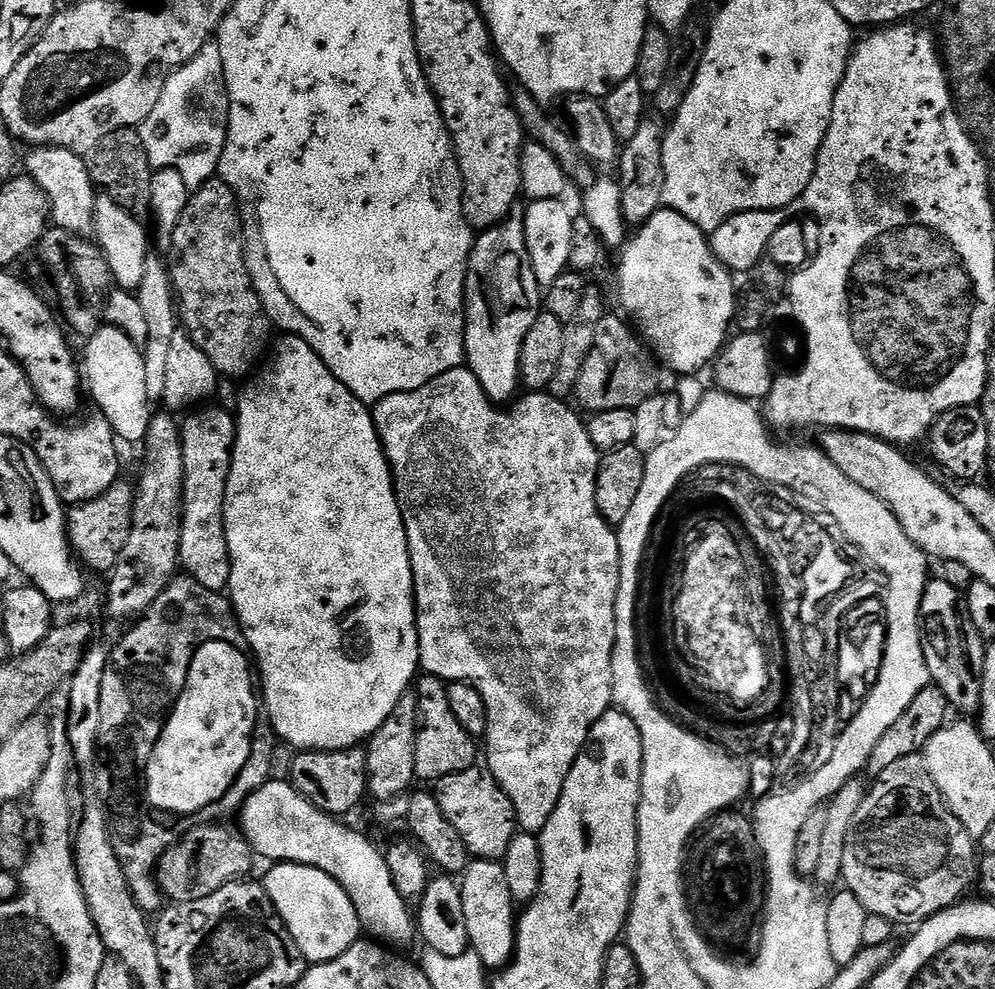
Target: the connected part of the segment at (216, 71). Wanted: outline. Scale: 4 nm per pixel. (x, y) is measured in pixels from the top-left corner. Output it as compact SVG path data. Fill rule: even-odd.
M209 42L176 71L168 75L166 86L162 86L162 98L154 105L154 110L139 125L138 131L142 138L142 146L146 146L146 154L150 158L153 169L173 168L185 176L186 186L190 190L201 188L206 181L217 175L222 150L228 137L228 87L224 81L222 66L222 50L214 42Z

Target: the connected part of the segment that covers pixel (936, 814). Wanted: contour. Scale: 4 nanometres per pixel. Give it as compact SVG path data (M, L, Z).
M923 755L907 756L902 762L894 762L890 770L875 777L873 784L876 785L867 789L846 834L846 846L842 850L843 887L862 902L870 916L890 918L893 922L926 921L957 903L971 884L973 887L978 876L977 841L964 829L962 822L958 822L944 795L934 786Z

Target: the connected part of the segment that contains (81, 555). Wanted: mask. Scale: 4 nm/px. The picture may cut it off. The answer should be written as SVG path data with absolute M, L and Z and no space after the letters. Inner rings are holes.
M124 478L116 480L114 486L106 490L106 494L81 504L73 504L67 509L68 543L75 559L89 573L111 573L112 567L118 562L118 554L122 554L122 549L126 546L126 538L130 538L136 489L132 484L128 485L126 480Z

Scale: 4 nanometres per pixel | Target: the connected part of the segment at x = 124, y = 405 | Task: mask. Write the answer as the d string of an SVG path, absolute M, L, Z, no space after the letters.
M101 326L93 336L87 337L86 344L88 349L84 352L82 372L86 377L87 391L88 388L92 391L92 396L100 407L97 408L99 415L110 422L113 432L121 441L129 440L130 443L139 445L154 415L153 409L148 409L150 401L146 394L146 366L141 345L135 344L122 330L111 326Z

